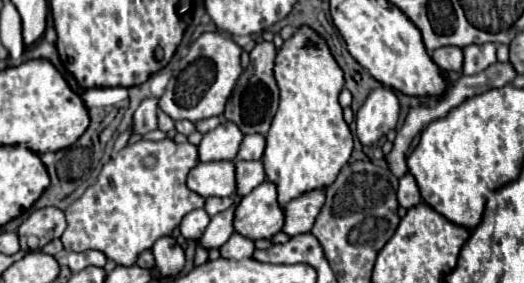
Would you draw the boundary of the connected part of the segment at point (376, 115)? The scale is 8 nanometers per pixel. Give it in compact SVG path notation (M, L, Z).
M377 87L369 93L369 97L365 99L355 117L357 137L363 145L375 145L381 137L395 129L397 121L399 121L397 95L389 87Z

